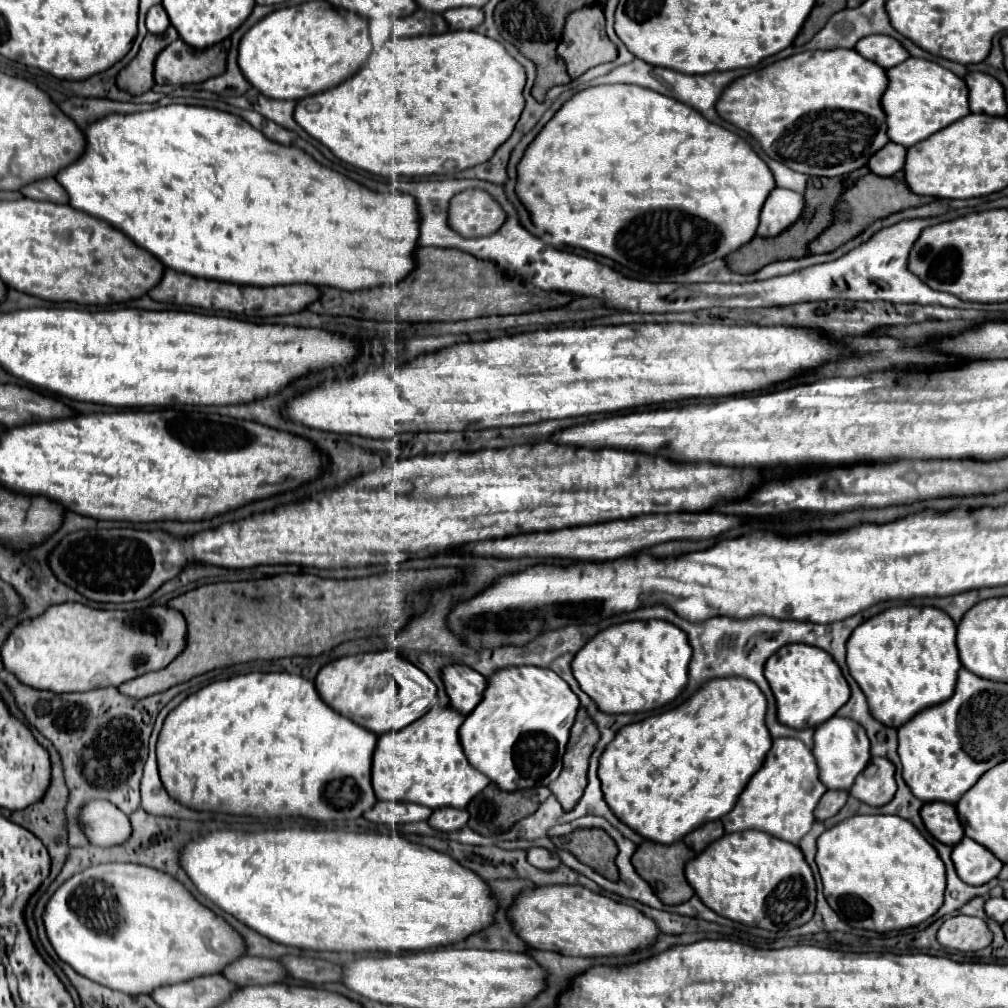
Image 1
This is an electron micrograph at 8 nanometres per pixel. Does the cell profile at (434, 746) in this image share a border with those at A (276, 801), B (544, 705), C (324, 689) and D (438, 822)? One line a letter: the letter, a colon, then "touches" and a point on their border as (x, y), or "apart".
A: touches (370, 769)
B: touches (465, 754)
C: touches (396, 729)
D: touches (449, 807)

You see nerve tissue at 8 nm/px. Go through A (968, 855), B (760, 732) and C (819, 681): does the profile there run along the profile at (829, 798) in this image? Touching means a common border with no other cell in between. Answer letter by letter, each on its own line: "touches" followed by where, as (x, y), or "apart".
A: apart
B: apart
C: apart

